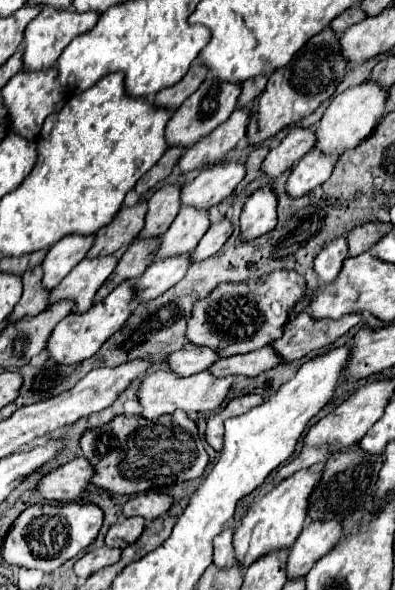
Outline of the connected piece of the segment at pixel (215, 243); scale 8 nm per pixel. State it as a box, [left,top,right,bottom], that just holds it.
[190,218,232,264]

